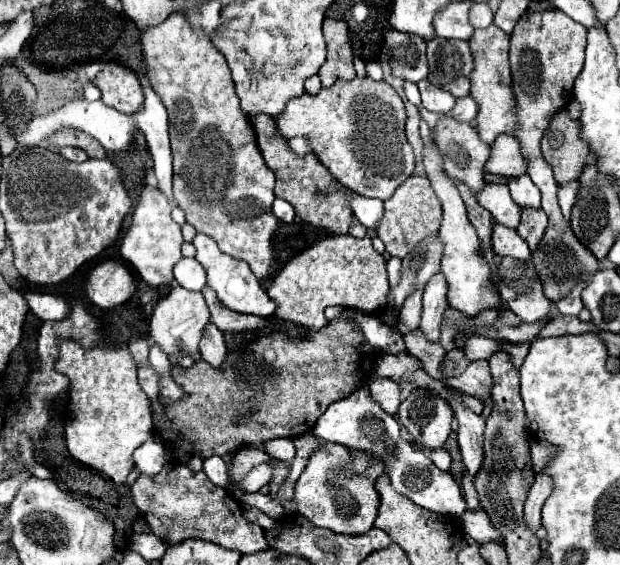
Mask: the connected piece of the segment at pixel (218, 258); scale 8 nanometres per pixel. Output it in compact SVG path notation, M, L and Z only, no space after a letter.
M198 233L194 237L194 247L196 247L196 259L198 263L206 269L206 275L208 275L208 285L216 291L218 299L232 311L236 313L250 313L250 315L258 315L258 317L270 317L274 315L276 311L276 305L274 301L268 297L268 293L262 289L260 281L256 279L256 275L250 271L248 263L246 261L240 261L240 259L234 259L226 253L222 253L216 245L216 241L208 235L202 235Z

